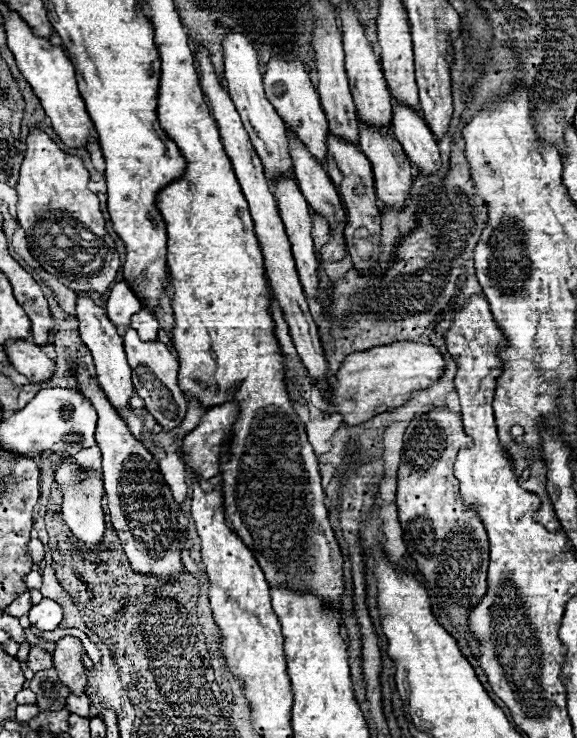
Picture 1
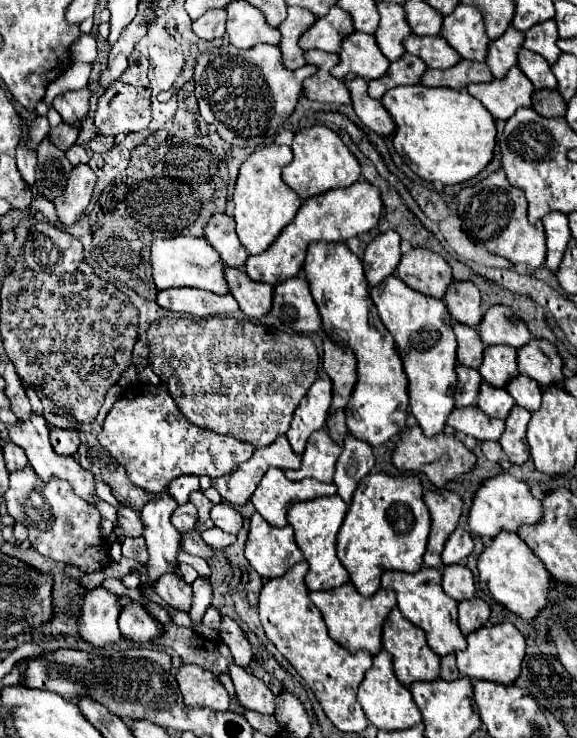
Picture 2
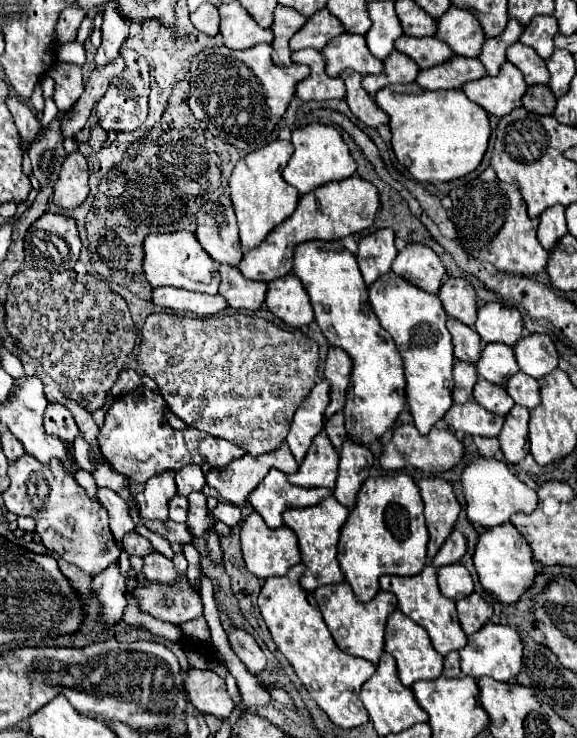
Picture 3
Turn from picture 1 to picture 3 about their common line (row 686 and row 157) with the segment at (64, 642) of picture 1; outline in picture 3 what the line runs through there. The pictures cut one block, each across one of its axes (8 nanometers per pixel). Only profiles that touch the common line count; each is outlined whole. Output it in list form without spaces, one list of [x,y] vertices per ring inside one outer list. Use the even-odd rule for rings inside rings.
[[[82,152],[68,154],[60,172],[60,180],[54,184],[52,202],[62,210],[74,210],[86,200],[88,194],[90,186],[86,158]]]

